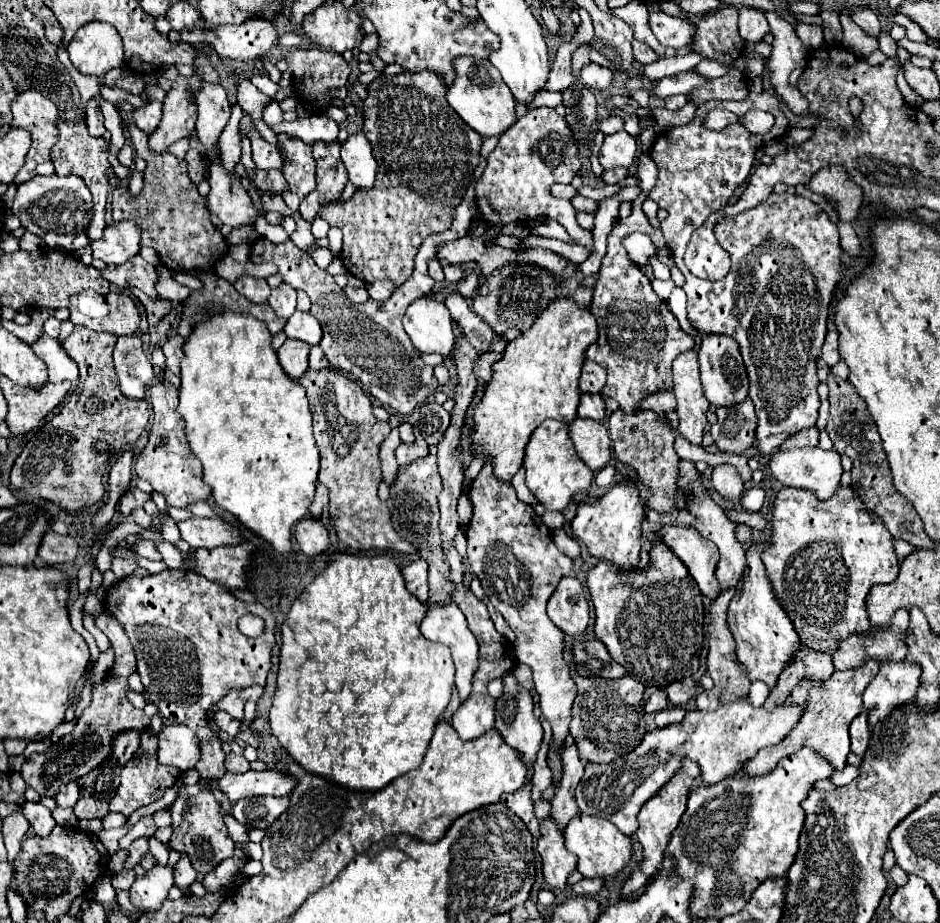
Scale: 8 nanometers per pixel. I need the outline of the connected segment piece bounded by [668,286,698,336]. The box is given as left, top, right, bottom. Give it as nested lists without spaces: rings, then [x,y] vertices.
[[[676,286],[676,288],[672,290],[670,298],[668,298],[668,304],[670,304],[670,310],[674,312],[674,316],[678,318],[680,326],[682,326],[684,330],[688,330],[688,334],[696,336],[698,332],[692,328],[692,324],[690,324],[690,322],[688,322],[688,318],[686,318],[686,294],[684,294],[684,290]]]

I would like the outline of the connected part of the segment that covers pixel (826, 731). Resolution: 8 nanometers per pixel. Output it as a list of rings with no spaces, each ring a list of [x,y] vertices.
[[[866,660],[860,668],[854,670],[834,670],[832,678],[826,682],[814,682],[814,680],[802,680],[798,684],[798,688],[792,690],[790,700],[794,704],[802,704],[804,706],[804,714],[800,718],[800,722],[796,724],[796,728],[778,744],[762,748],[754,758],[750,758],[744,766],[744,770],[736,776],[762,776],[768,774],[780,758],[786,758],[790,754],[794,754],[796,750],[804,748],[804,746],[812,746],[814,750],[818,750],[836,770],[842,770],[846,766],[846,756],[850,754],[850,736],[848,736],[848,728],[850,722],[858,716],[866,712],[866,706],[862,702],[862,690],[868,686],[868,682],[872,680],[872,676],[878,672],[878,662],[876,660]]]

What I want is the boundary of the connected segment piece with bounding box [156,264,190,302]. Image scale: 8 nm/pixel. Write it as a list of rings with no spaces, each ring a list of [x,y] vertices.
[[[156,266],[158,270],[158,280],[156,280],[156,294],[160,298],[166,298],[170,302],[184,302],[190,296],[190,288],[180,286],[174,278],[172,278],[172,270],[166,270],[164,266]]]

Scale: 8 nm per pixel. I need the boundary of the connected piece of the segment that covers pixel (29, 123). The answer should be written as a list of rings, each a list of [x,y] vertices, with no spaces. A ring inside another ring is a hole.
[[[26,90],[26,92],[22,92],[22,94],[18,94],[14,98],[14,102],[12,102],[12,114],[14,114],[12,126],[14,128],[24,128],[24,130],[28,130],[32,134],[32,148],[30,148],[30,152],[26,156],[26,164],[20,168],[20,172],[14,178],[16,184],[22,184],[22,182],[26,182],[26,180],[30,180],[30,178],[36,176],[36,166],[38,164],[50,160],[50,148],[58,140],[58,128],[56,128],[58,108],[56,108],[56,104],[50,98],[46,98],[38,90]]]

